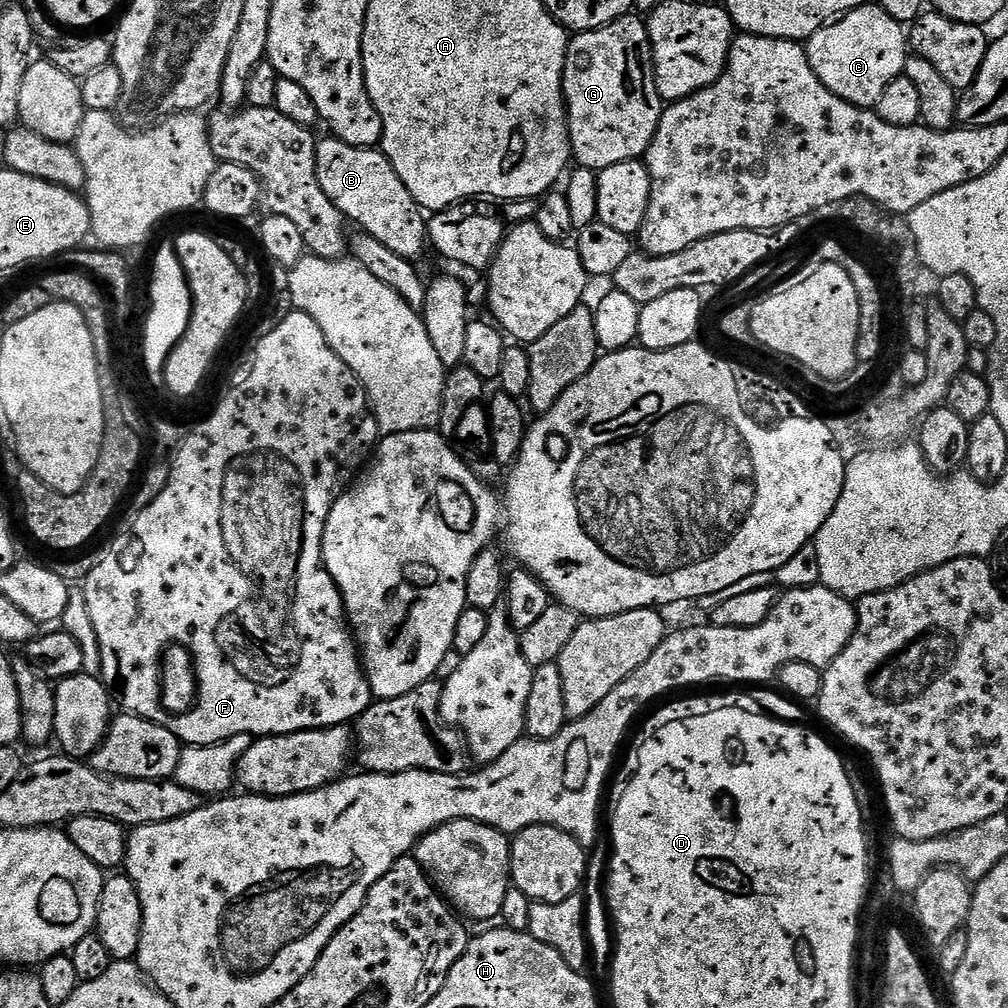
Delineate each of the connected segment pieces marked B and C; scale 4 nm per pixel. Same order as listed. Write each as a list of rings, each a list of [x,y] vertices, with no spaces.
[[[335,138],[327,139],[321,139],[316,145],[318,182],[322,186],[322,190],[326,190],[326,198],[330,198],[330,202],[334,202],[338,211],[351,223],[353,220],[359,231],[374,234],[374,238],[378,238],[378,242],[382,242],[382,246],[390,246],[390,250],[394,250],[394,254],[402,254],[402,258],[415,261],[416,256],[423,254],[424,244],[426,248],[429,243],[426,216],[410,194],[410,190],[406,190],[402,178],[398,178],[392,163],[385,158],[383,151],[376,148],[359,148]]]
[[[866,2],[819,28],[806,41],[806,51],[814,74],[835,96],[872,110],[882,98],[882,90],[902,75],[910,55],[910,36],[905,25],[890,18],[879,3]]]

